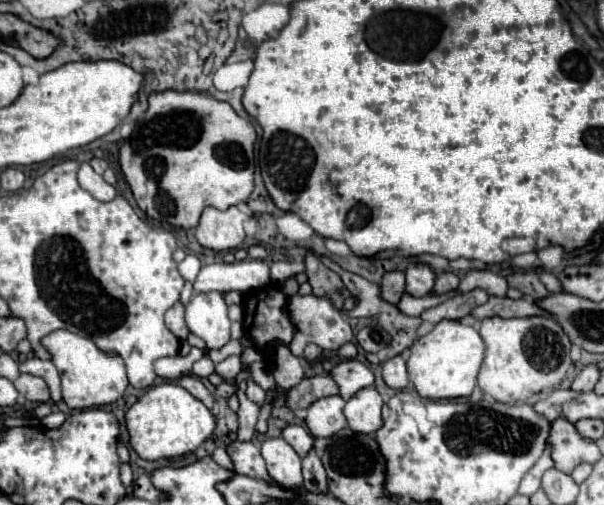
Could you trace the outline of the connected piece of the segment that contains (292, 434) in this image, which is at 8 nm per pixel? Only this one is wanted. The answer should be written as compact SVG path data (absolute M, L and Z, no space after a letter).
M296 424L294 426L286 426L282 430L282 438L296 450L296 454L300 458L304 458L312 450L312 446L314 446L314 436L306 428L296 426Z

